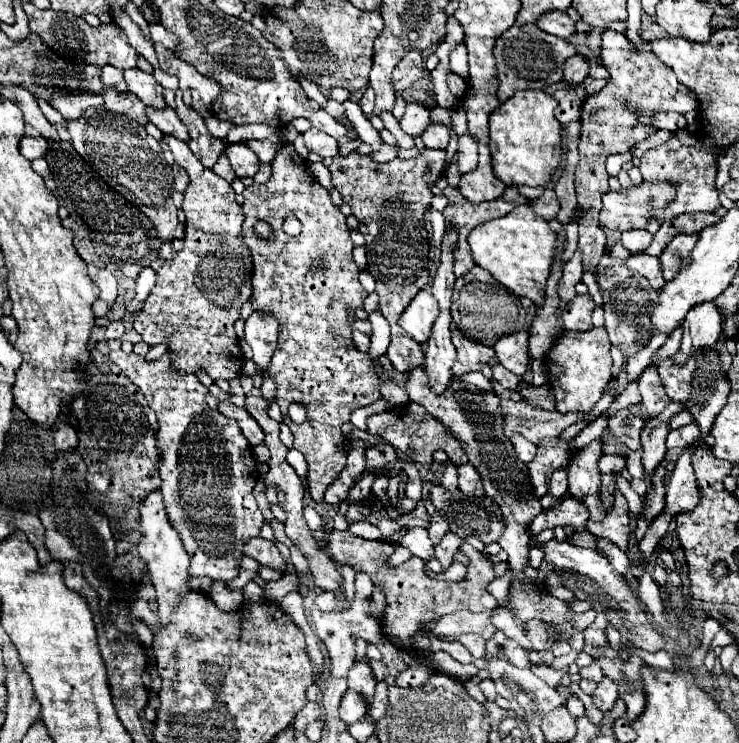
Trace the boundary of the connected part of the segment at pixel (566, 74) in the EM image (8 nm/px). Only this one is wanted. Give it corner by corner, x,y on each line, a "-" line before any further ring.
571,56
563,62
563,80
571,86
577,86
587,76
587,62
581,56

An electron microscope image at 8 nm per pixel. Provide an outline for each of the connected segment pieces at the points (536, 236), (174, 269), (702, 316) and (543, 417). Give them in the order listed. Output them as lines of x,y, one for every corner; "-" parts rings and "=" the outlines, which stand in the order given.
523,204
513,208
503,218
479,224
469,234
469,246
473,252
475,264
491,272
497,282
509,288
517,296
527,296
535,304
541,304
545,298
545,282
551,272
555,256
557,234
551,232
547,220
539,218
531,206
=
165,136
165,142
173,152
175,162
183,166
189,174
189,188
185,190
185,200
183,200
183,212
187,216
185,238
183,238
185,244
183,250
179,250
173,260
165,262
157,270
157,284
149,292
141,312
137,312
133,328
151,346
165,342
171,352
171,362
181,372
197,372
199,368
205,368
205,372
213,380
233,380
241,376
243,362
245,362
233,326
239,318
241,306
251,298
251,252
241,238
243,210
235,202
235,190
231,188
231,184
221,176
213,174
213,170
207,170
189,150
187,142
175,136
=
705,302
691,308
691,312
683,322
681,348
673,356
673,360
683,362
691,352
695,352
695,348
713,346
721,334
721,326
723,326
723,312
715,302
=
501,400
499,402
503,414
503,434
511,438
513,434
521,434
529,442
537,444
543,438
559,436
571,424
585,420
587,412
567,412
561,414
557,410
543,410
533,406
527,400

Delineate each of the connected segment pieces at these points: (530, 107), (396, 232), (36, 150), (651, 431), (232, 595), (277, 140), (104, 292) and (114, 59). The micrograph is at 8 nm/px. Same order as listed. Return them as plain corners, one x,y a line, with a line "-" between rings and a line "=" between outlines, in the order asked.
519,90
489,118
489,148
493,158
493,172
505,184
545,186
555,174
561,154
561,124
553,116
557,100
543,90
=
423,148
421,154
411,160
395,158
387,164
379,164
371,156
357,152
347,156
337,154
323,160
331,172
333,186
351,206
353,216
359,220
359,230
365,236
367,268
377,282
379,310
391,326
391,346
387,350
387,358
399,372
409,372
411,368
425,362
421,346
411,340
403,328
399,328
399,316
405,312
407,304
417,296
417,292
425,290
429,284
431,248
425,228
425,214
435,196
431,186
439,178
439,174
431,170
445,170
445,162
447,150
441,148
=
29,124
25,126
25,136
19,142
19,150
27,160
37,160
37,158
45,158
45,154
49,152
49,142
39,136
39,132
35,132
35,128
31,128
=
667,404
667,408
663,410
663,414
659,414
657,418
645,422
643,432
641,432
641,444
643,444
643,470
645,476
651,480
655,476
657,466
661,464
661,460
665,458
665,438
669,434
669,418
677,412
681,412
683,408
679,408
679,404
=
213,584
211,588
211,600
221,612
239,612
243,606
243,594
227,590
225,584
=
272,135
262,140
246,141
245,144
257,154
260,162
270,163
285,142
279,136
=
87,266
89,268
89,278
99,286
101,294
99,298
113,304
115,298
117,298
117,280
115,276
109,272
109,270
99,270
95,266
=
31,2
23,4
23,10
29,18
29,28
31,32
39,34
41,40
53,48
55,52
71,52
71,54
77,54
81,56
83,60
91,60
99,66
103,64
113,64
115,68
119,70
125,70
125,68
133,68
135,62
137,62
137,52
135,48
129,44
127,40
127,34
123,32
121,26
117,24
101,24
97,28
89,26
83,18
77,18
77,16
67,16
63,12
55,12
55,10
39,10
35,8

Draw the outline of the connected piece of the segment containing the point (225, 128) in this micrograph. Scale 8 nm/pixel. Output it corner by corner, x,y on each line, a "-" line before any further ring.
209,116
209,118
205,120
205,124
207,124
207,130
209,130
215,138
219,138
219,140
223,140
223,138
229,134
229,130
235,128
233,124
219,120
217,116

